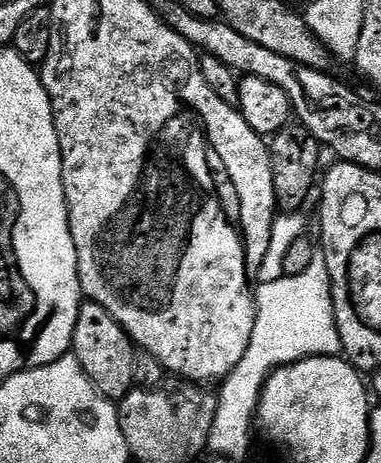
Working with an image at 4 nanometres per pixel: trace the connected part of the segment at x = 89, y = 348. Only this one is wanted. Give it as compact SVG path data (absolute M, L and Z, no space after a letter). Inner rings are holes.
M86 300L81 306L73 332L72 356L79 359L91 383L114 403L119 403L135 388L135 346L129 333L102 305Z

